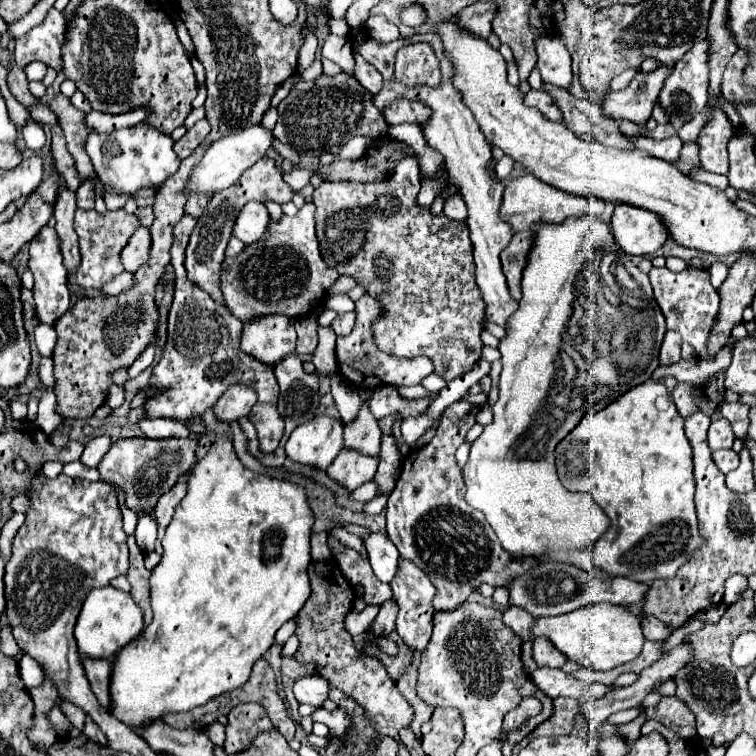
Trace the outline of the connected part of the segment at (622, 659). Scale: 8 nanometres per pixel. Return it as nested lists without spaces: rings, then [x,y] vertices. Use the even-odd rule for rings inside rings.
[[[592,604],[560,616],[540,616],[532,628],[532,640],[542,636],[550,640],[568,660],[592,670],[612,670],[632,662],[644,644],[640,618],[628,608],[614,604]]]

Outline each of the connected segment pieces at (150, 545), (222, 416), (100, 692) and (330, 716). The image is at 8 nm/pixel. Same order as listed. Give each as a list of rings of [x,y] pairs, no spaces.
[[[144,514],[140,520],[138,520],[138,528],[136,528],[136,544],[146,550],[146,552],[152,552],[154,550],[154,542],[156,542],[156,518],[154,514]]]
[[[236,384],[234,388],[228,388],[228,392],[224,392],[224,396],[216,402],[212,410],[216,420],[230,424],[248,416],[254,404],[256,404],[256,394],[250,388]]]
[[[80,656],[80,658],[82,658],[86,678],[90,680],[92,692],[96,694],[98,702],[104,708],[108,708],[108,672],[112,670],[112,662],[110,660],[94,660],[88,656]]]
[[[324,708],[316,710],[312,714],[312,720],[314,722],[324,722],[328,728],[330,728],[330,736],[332,738],[338,738],[338,740],[344,740],[346,732],[350,730],[352,726],[352,720],[350,720],[350,714],[344,710],[344,708],[336,708],[334,712],[328,712]]]

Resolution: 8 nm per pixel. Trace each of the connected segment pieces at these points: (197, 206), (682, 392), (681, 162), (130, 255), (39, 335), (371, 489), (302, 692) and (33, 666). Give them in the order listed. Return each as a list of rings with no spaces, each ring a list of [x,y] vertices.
[[[190,196],[188,202],[186,202],[186,206],[184,206],[184,214],[198,218],[198,216],[202,216],[206,204],[208,204],[206,196]]]
[[[678,382],[676,388],[672,390],[672,398],[676,402],[676,408],[680,412],[682,418],[688,418],[696,412],[700,412],[700,406],[698,406],[698,400],[704,396],[704,390],[696,384],[684,384],[684,382]]]
[[[686,142],[680,150],[680,158],[674,162],[676,168],[680,168],[682,174],[690,176],[698,166],[700,166],[700,156],[698,156],[698,144],[696,142]]]
[[[138,228],[132,234],[130,242],[124,246],[124,250],[120,252],[120,262],[126,272],[136,272],[136,268],[140,268],[140,264],[148,260],[148,244],[150,244],[148,228]]]
[[[38,324],[34,328],[34,336],[36,336],[36,346],[40,350],[42,356],[50,356],[52,354],[52,348],[56,344],[56,330],[54,326],[48,326],[48,324]]]
[[[368,482],[368,484],[364,484],[364,486],[360,486],[356,492],[352,492],[352,500],[360,500],[360,502],[368,502],[368,500],[372,500],[374,496],[376,496],[376,484],[374,482]]]
[[[322,676],[300,678],[294,682],[294,696],[298,702],[322,706],[324,700],[328,698],[328,686],[330,686],[328,680],[324,680]]]
[[[24,654],[22,662],[18,666],[18,672],[20,672],[20,678],[24,680],[26,688],[34,688],[34,686],[42,684],[42,670],[40,670],[38,662],[32,656]]]

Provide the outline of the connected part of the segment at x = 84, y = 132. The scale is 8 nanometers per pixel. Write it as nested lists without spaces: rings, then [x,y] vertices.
[[[56,96],[50,104],[50,110],[56,112],[58,122],[64,130],[68,152],[74,158],[74,166],[78,170],[80,180],[96,180],[96,172],[92,168],[92,162],[86,154],[86,140],[88,140],[88,128],[84,120],[84,112],[72,108],[70,100],[66,96]]]

